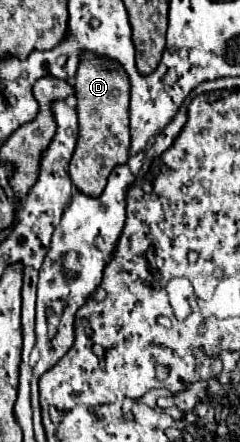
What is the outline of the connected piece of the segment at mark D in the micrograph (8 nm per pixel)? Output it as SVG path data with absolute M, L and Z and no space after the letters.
M84 53L78 61L78 71L74 77L74 97L78 101L76 111L80 121L80 133L74 157L70 161L70 179L80 193L88 197L98 197L104 191L106 179L112 173L112 169L128 161L130 151L128 75L120 63Z

